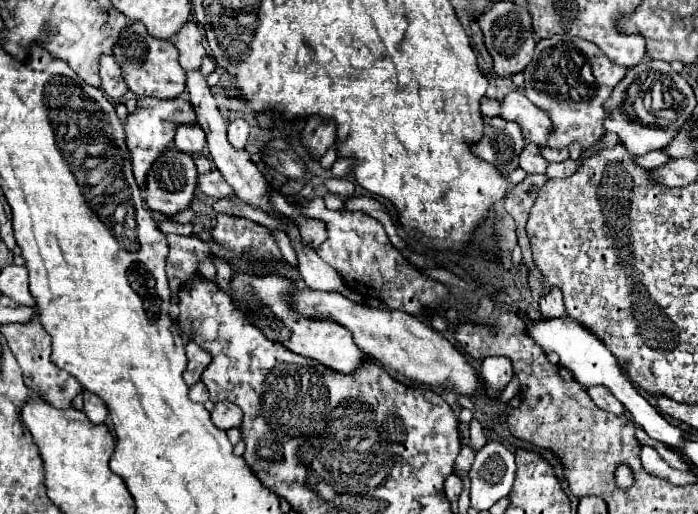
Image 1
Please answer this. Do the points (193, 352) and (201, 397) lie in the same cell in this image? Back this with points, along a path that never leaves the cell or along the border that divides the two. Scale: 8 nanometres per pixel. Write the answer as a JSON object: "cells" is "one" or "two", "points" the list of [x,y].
{"cells":"two","points":[[189,388],[201,380]]}

